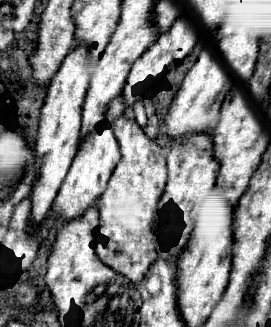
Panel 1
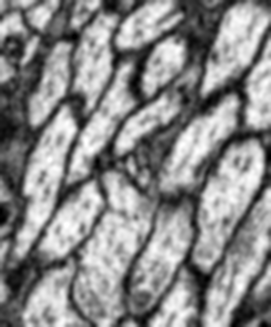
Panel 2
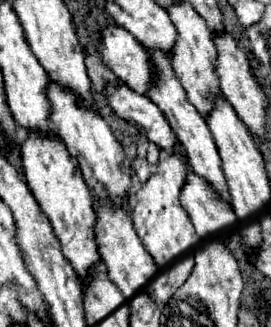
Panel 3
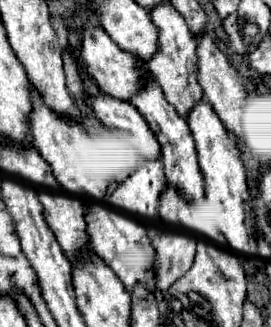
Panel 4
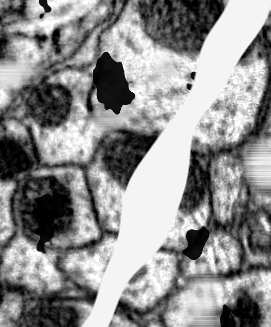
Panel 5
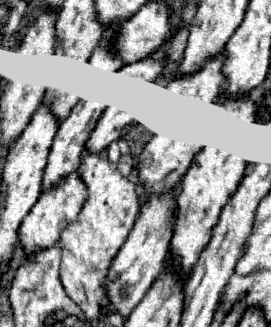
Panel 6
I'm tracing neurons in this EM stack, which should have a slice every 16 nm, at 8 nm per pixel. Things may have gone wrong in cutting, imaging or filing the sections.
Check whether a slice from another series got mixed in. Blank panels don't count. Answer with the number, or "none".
5

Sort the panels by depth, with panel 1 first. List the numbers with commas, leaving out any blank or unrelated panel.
1, 2, 3, 6, 4

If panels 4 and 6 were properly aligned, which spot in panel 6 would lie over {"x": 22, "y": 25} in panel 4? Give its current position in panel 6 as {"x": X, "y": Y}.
{"x": 229, "y": 3}

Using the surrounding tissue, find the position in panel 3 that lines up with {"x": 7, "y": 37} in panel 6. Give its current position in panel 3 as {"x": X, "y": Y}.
{"x": 267, "y": 64}

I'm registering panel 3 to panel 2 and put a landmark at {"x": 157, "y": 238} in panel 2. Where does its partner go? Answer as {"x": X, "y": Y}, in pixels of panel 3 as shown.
{"x": 128, "y": 234}

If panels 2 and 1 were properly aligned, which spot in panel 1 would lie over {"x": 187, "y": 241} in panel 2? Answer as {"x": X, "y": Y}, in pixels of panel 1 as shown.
{"x": 208, "y": 178}

